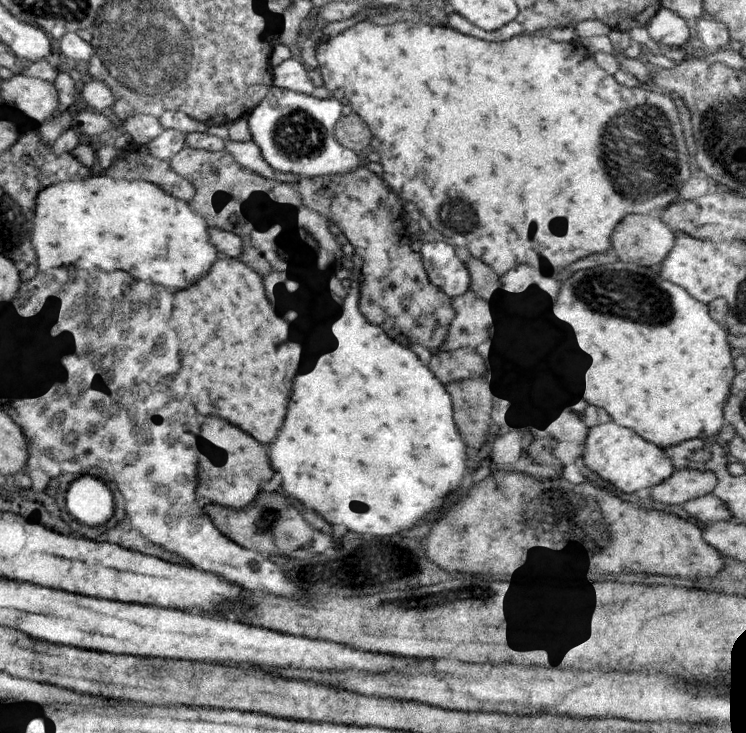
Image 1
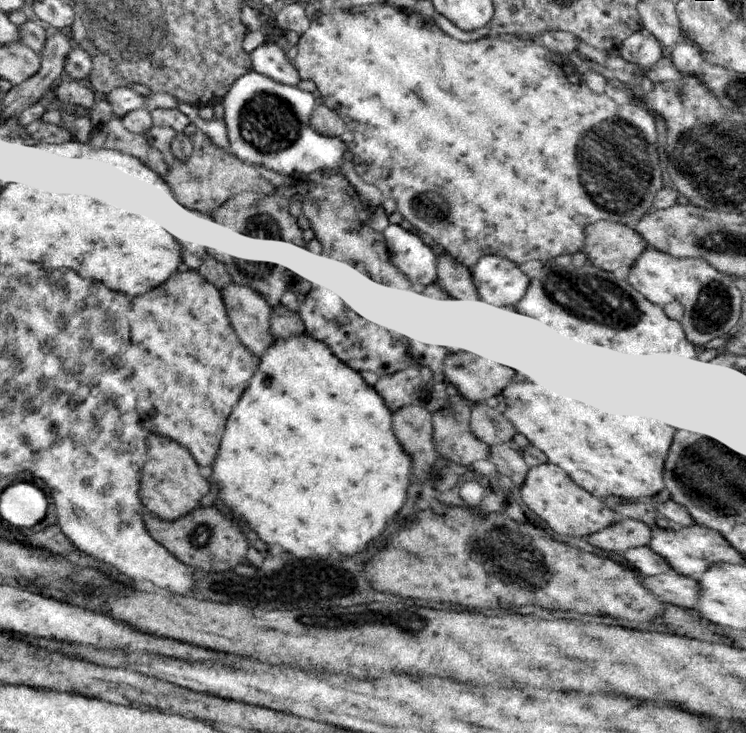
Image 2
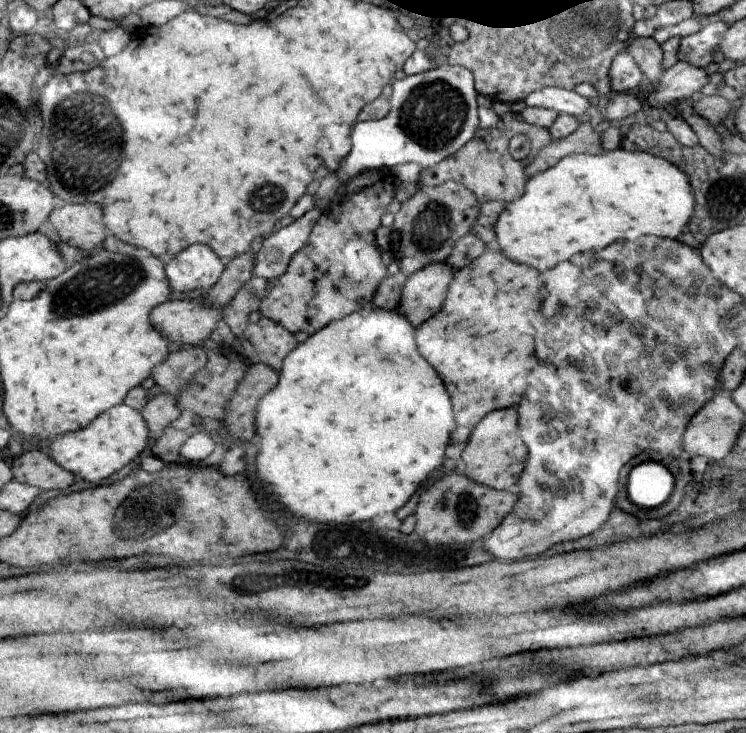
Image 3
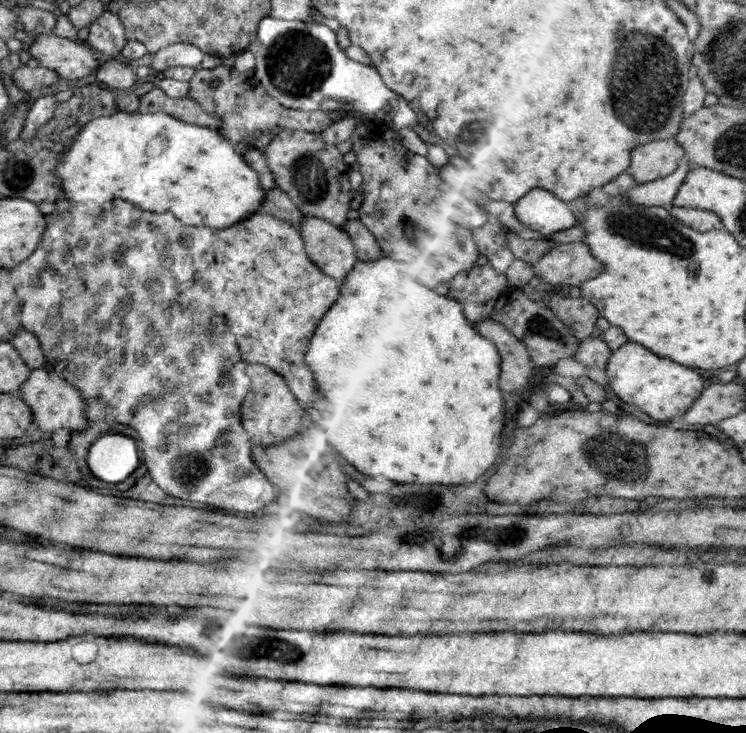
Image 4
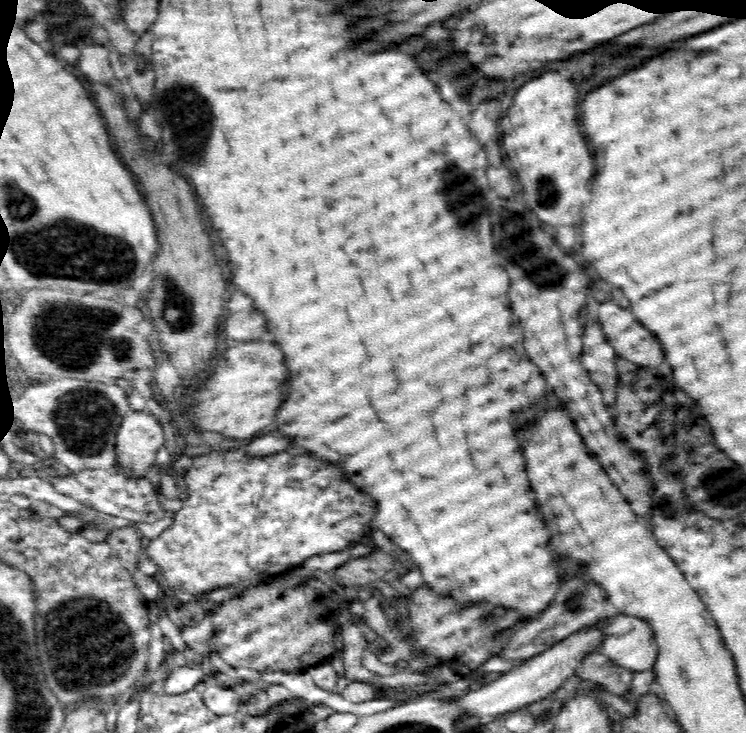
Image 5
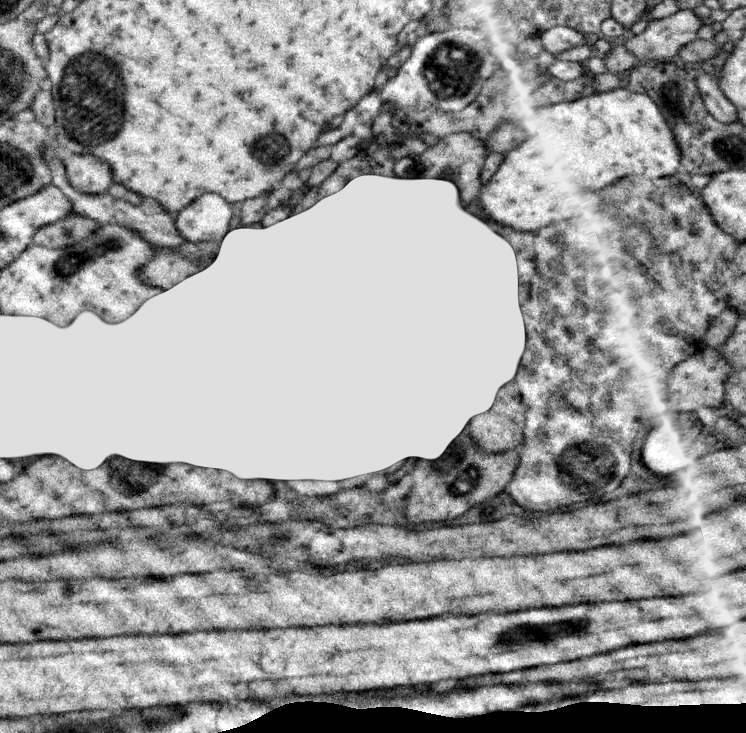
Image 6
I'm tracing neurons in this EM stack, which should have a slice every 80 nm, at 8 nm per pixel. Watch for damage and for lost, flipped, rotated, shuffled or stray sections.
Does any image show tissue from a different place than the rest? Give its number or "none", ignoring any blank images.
5

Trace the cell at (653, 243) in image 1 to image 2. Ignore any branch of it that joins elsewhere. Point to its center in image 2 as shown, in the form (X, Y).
(607, 245)

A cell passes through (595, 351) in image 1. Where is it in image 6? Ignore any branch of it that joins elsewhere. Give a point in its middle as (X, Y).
(63, 311)

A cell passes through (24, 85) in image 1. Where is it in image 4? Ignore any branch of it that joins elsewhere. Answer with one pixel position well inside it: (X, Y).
(73, 61)

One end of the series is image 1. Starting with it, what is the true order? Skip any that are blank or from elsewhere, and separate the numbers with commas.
1, 2, 3, 4, 6

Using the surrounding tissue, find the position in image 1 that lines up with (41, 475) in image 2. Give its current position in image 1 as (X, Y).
(109, 475)

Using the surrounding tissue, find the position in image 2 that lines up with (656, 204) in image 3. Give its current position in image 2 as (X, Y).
(34, 227)

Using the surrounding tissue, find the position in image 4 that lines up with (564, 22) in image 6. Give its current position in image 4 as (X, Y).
(180, 39)

